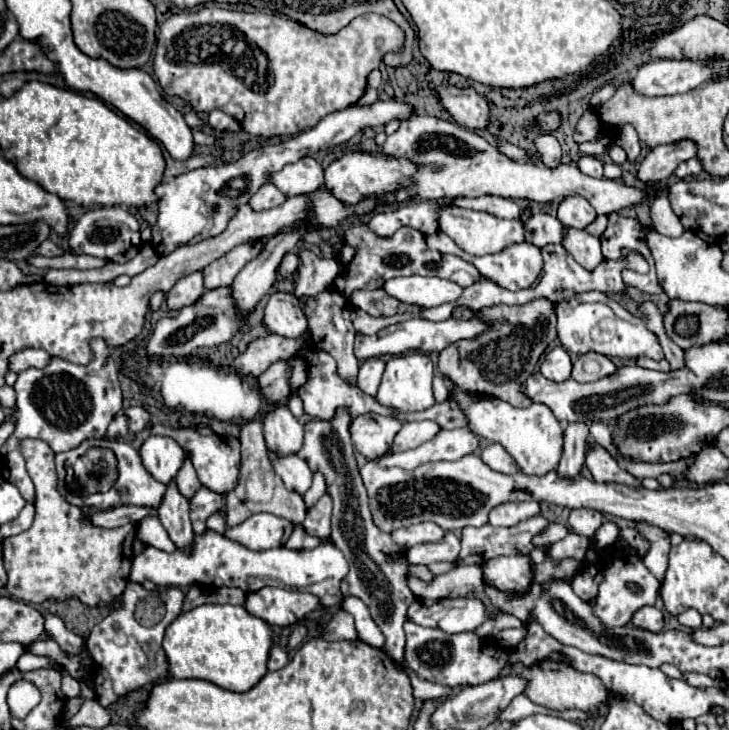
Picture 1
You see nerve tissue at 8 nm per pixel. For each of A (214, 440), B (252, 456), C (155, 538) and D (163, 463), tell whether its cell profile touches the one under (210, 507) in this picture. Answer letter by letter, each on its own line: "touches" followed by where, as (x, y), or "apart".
A: touches (212, 490)
B: touches (223, 504)
C: apart
D: apart

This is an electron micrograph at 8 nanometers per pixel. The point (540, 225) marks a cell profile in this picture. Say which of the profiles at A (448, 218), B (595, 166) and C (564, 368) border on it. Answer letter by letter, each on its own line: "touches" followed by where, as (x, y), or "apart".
A: touches (522, 230)
B: apart
C: apart

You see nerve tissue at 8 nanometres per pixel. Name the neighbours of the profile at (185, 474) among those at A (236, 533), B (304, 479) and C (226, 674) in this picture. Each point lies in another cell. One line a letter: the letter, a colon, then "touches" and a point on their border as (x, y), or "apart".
A: apart
B: apart
C: apart

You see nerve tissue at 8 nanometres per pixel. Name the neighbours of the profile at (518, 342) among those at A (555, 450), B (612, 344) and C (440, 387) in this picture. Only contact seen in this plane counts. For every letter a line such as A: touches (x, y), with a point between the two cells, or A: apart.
A: touches (506, 401)
B: touches (556, 323)
C: touches (445, 376)

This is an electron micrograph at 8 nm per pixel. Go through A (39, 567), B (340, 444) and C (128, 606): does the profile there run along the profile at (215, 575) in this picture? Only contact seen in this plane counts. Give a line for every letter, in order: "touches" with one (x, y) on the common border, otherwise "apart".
A: touches (130, 568)
B: touches (345, 561)
C: touches (171, 586)

